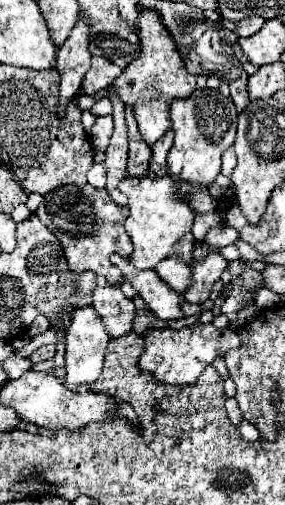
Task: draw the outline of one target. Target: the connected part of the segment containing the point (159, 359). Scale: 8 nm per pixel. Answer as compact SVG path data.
M195 323L183 329L149 329L145 335L145 349L139 357L141 371L153 375L157 383L167 385L191 385L197 381L201 371L215 361L215 357L225 355L227 349L239 345L239 337L233 329L217 329L213 323Z

